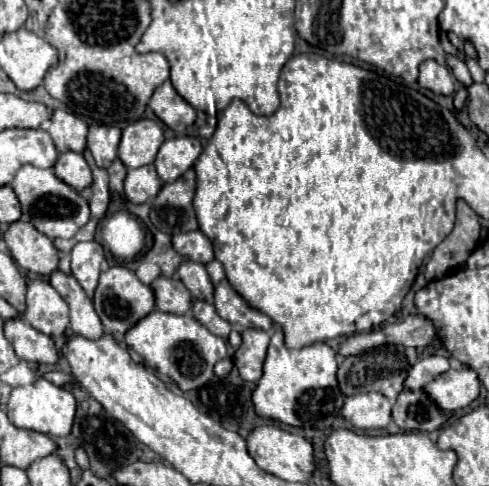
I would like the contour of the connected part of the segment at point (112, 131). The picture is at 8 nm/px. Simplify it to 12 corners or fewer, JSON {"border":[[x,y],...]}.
{"border":[[90,126],[88,148],[100,168],[118,152],[122,130]]}

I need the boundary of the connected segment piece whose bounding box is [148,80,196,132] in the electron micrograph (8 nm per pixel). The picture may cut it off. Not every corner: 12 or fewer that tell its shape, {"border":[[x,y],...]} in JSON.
{"border":[[170,80],[156,88],[148,106],[166,126],[184,132],[196,110]]}

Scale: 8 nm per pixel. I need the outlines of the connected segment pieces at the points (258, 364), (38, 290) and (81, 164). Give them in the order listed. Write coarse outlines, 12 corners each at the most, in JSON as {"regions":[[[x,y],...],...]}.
{"regions":[[[242,330],[236,368],[246,382],[258,382],[270,334]],[[28,280],[24,320],[64,336],[68,304],[42,280]],[[60,154],[54,174],[78,192],[92,184],[86,160]]]}

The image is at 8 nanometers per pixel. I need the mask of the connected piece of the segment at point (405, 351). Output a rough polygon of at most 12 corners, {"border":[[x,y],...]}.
{"border":[[384,344],[340,360],[346,396],[402,392],[414,348]]}

